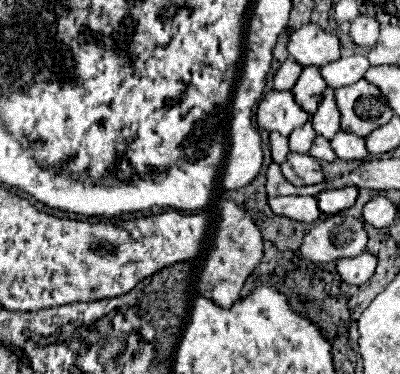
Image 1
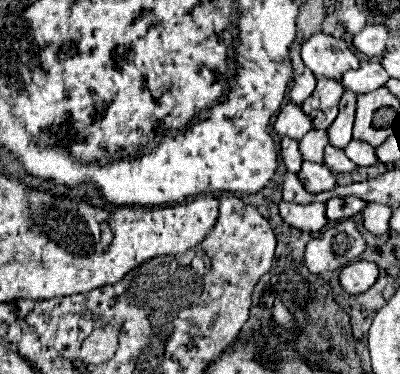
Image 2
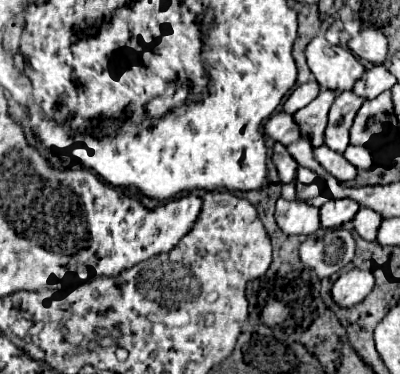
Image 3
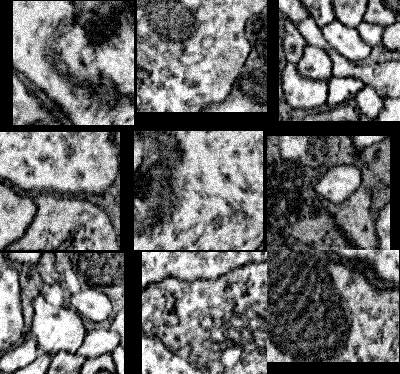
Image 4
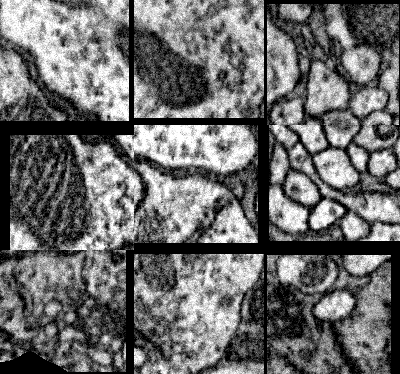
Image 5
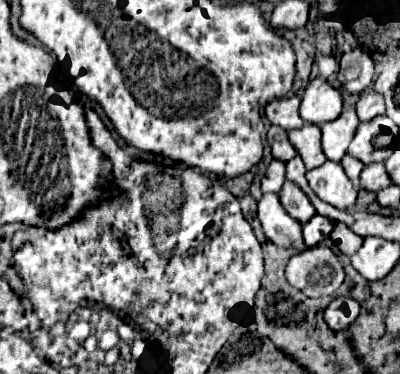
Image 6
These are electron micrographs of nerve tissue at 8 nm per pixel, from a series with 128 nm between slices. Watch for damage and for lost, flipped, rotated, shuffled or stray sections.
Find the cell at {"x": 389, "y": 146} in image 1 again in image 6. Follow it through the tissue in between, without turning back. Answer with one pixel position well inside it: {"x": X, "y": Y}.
{"x": 375, "y": 178}

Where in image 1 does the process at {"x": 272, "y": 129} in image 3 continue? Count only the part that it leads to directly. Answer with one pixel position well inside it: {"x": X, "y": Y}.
{"x": 279, "y": 112}

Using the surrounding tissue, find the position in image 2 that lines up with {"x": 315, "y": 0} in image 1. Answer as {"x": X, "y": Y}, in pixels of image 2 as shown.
{"x": 331, "y": 2}

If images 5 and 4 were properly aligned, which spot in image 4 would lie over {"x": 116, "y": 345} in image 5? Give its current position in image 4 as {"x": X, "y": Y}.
{"x": 266, "y": 350}

